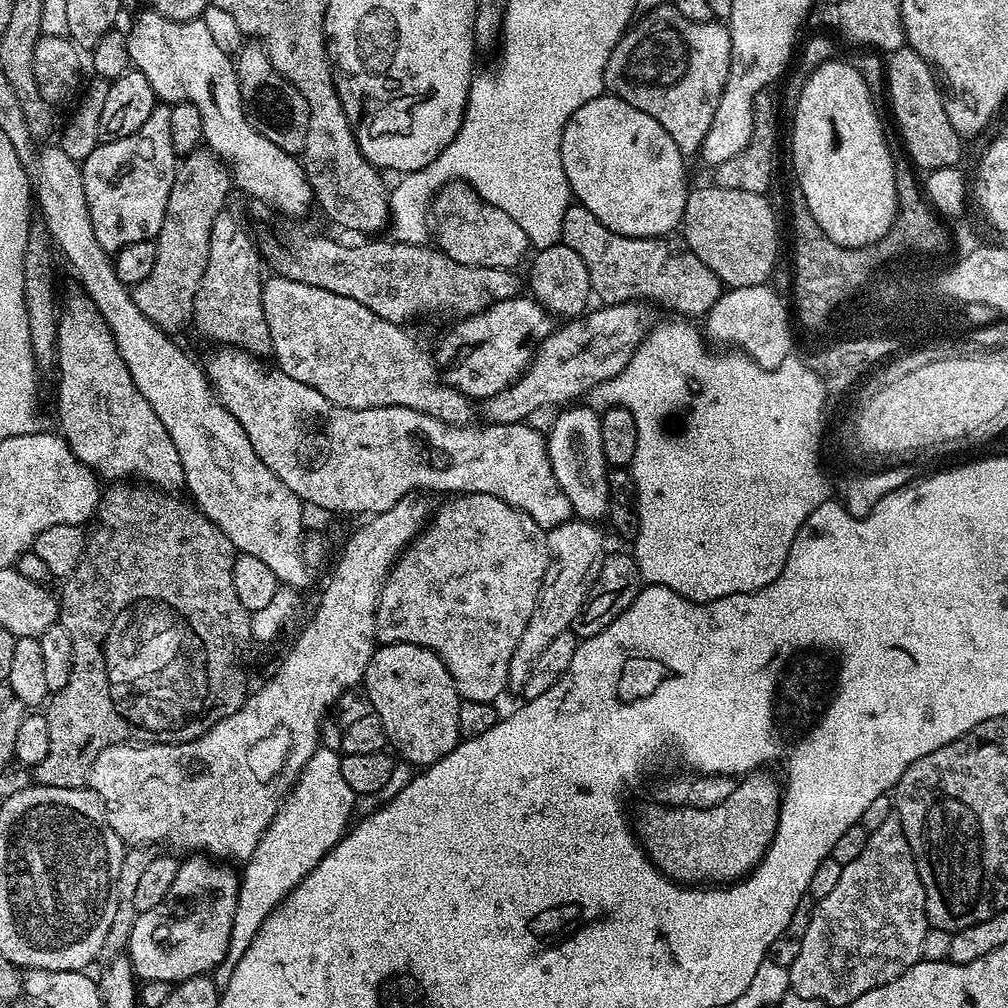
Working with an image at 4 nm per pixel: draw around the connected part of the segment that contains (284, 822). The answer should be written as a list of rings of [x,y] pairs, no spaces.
[[[327,746],[317,747],[310,762],[306,762],[302,774],[296,779],[296,784],[288,791],[288,796],[280,805],[280,809],[276,811],[276,816],[270,822],[270,826],[262,834],[254,854],[243,865],[244,872],[242,868],[240,876],[240,893],[234,910],[234,926],[230,930],[230,946],[226,950],[226,958],[214,970],[217,988],[223,990],[228,985],[234,966],[238,966],[238,962],[242,958],[242,954],[246,954],[250,942],[254,942],[262,922],[266,922],[270,913],[300,885],[302,878],[306,878],[306,874],[310,874],[310,870],[314,870],[314,866],[318,866],[322,857],[340,841],[340,837],[348,830],[350,821],[353,819],[352,807],[358,803],[358,797],[355,792],[350,790],[350,786],[346,786],[346,778],[342,778],[340,758],[339,752],[333,752]]]

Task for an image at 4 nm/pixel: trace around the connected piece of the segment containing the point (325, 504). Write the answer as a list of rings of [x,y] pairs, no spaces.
[[[220,346],[215,350],[217,352],[209,354],[208,361],[203,361],[202,367],[205,376],[208,378],[208,383],[214,386],[215,394],[220,399],[220,405],[240,423],[242,430],[246,430],[246,438],[250,438],[250,446],[254,446],[254,454],[258,454],[258,458],[262,458],[262,462],[266,462],[266,466],[271,472],[278,474],[278,478],[282,478],[282,482],[286,482],[286,486],[290,486],[290,490],[294,490],[294,494],[305,505],[311,506],[313,504],[314,507],[325,508],[328,512],[368,512],[364,514],[375,514],[390,510],[390,506],[397,504],[404,496],[415,493],[417,490],[424,490],[420,488],[429,488],[432,492],[452,492],[448,494],[477,492],[478,494],[490,494],[494,498],[502,498],[502,502],[514,506],[520,512],[530,514],[530,518],[534,518],[534,522],[538,522],[538,526],[545,530],[557,528],[559,524],[565,524],[566,521],[573,519],[574,513],[570,499],[566,498],[566,494],[559,488],[559,484],[555,480],[554,470],[551,469],[545,437],[543,435],[540,437],[534,429],[527,428],[529,426],[527,423],[485,423],[484,428],[472,428],[473,426],[444,424],[438,418],[427,416],[425,412],[419,412],[413,408],[403,408],[402,406],[382,406],[381,408],[338,406],[334,402],[330,402],[330,398],[318,394],[318,390],[290,378],[285,372],[280,371],[279,367],[263,368],[260,365],[263,363],[257,357],[242,351],[241,348]]]

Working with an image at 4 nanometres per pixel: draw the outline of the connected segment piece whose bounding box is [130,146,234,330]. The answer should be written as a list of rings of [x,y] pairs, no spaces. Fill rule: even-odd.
[[[201,146],[194,149],[188,156],[179,161],[174,178],[174,186],[170,186],[170,198],[166,202],[166,218],[162,222],[156,241],[156,253],[154,254],[154,267],[150,274],[142,278],[142,282],[131,285],[132,301],[146,318],[150,318],[162,329],[173,330],[180,328],[184,323],[193,319],[192,311],[196,301],[196,291],[202,282],[202,274],[206,274],[206,258],[210,254],[210,238],[214,218],[219,212],[224,211],[229,203],[228,191],[233,191],[231,175],[220,157]]]

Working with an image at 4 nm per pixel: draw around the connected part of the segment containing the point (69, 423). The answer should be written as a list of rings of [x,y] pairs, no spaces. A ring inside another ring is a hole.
[[[77,294],[69,298],[65,308],[63,305],[56,326],[56,360],[58,368],[60,364],[60,385],[56,388],[56,416],[60,419],[58,432],[68,443],[76,459],[103,479],[105,476],[108,482],[139,478],[145,485],[169,494],[180,490],[176,488],[183,489],[184,471],[178,458],[178,450],[174,450],[174,442],[170,434],[166,434],[150,402],[146,402],[138,386],[134,386],[134,378],[130,378],[130,370],[114,342],[108,323],[88,296]]]

